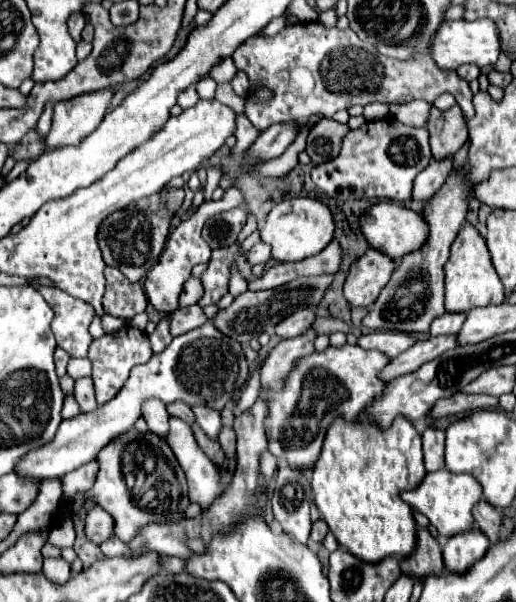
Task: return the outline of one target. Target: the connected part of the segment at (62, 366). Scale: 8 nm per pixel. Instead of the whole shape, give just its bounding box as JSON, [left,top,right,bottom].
[54,347,70,377]

